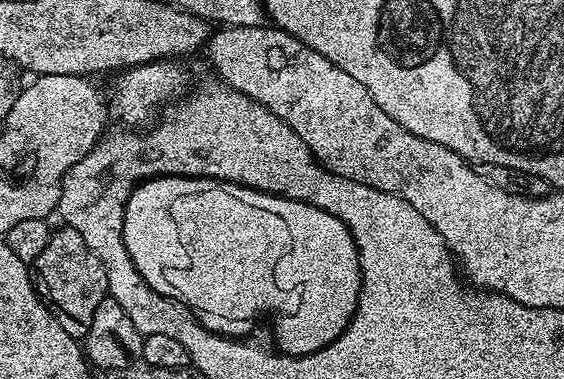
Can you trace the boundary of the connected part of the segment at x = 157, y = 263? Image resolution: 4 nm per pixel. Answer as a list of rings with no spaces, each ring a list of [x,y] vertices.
[[[162,175],[143,180],[140,186],[132,190],[132,196],[128,198],[124,210],[122,233],[126,253],[130,253],[130,261],[134,261],[140,276],[158,293],[191,307],[197,321],[206,330],[215,331],[217,335],[251,336],[248,334],[255,329],[256,322],[273,311],[275,346],[285,355],[309,355],[321,351],[323,347],[329,347],[348,328],[356,306],[360,303],[360,248],[356,246],[350,229],[341,219],[334,217],[334,213],[326,213],[326,209],[318,209],[297,199],[285,199],[282,195],[271,195],[269,191],[255,191],[252,187],[239,187],[236,183],[222,183],[218,179],[186,179],[183,175]]]

